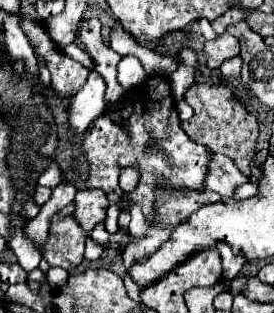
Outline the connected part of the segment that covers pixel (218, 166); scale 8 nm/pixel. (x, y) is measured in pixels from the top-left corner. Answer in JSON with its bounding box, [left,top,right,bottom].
[206,153,250,199]

